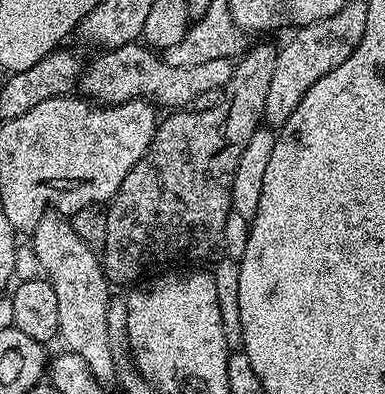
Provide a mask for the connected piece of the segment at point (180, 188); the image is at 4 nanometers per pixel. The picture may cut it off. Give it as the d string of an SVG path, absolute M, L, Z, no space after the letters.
M269 42L250 45L236 59L233 75L223 87L225 95L215 108L199 110L181 108L160 119L157 131L147 152L127 172L117 194L108 203L107 240L103 251L105 277L114 287L129 288L138 281L137 269L148 262L185 262L181 264L213 264L225 254L223 228L227 228L227 216L233 209L231 188L235 180L235 168L239 168L239 156L251 136L262 125L267 108L267 91L275 73L278 47Z

